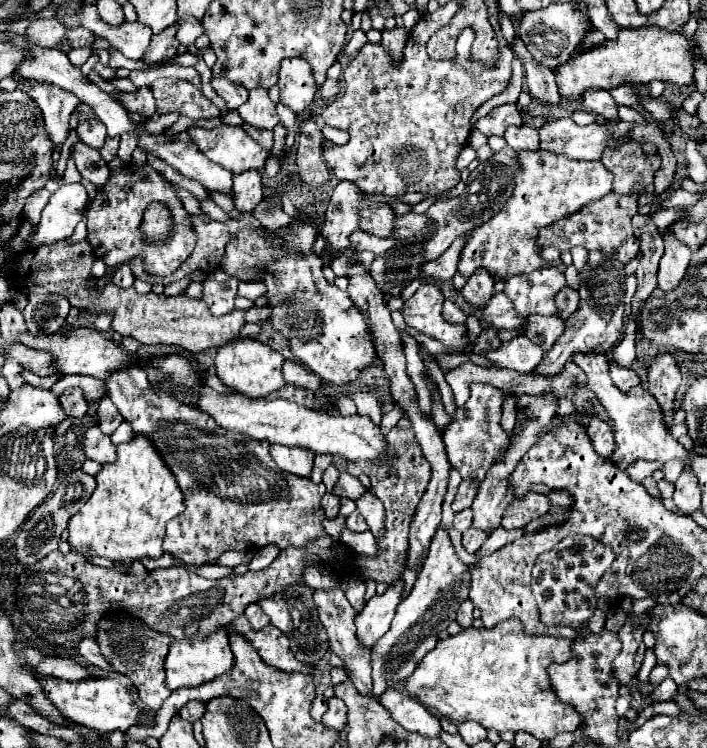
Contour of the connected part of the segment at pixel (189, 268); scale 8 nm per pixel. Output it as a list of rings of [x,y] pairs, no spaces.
[[[192,218],[192,222],[196,222],[196,236],[198,236],[196,248],[188,256],[188,260],[174,272],[174,276],[168,276],[166,282],[162,282],[162,284],[176,282],[194,270],[212,272],[218,268],[218,264],[224,256],[224,246],[230,240],[230,232],[226,232],[224,226],[214,220]]]

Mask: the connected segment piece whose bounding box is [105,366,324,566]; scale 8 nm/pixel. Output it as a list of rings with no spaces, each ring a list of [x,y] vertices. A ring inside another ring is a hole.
[[[130,366],[127,370],[115,372],[105,384],[108,396],[114,400],[124,420],[132,426],[134,436],[144,436],[154,444],[184,494],[186,510],[178,516],[178,520],[170,520],[166,524],[164,552],[174,554],[186,564],[200,566],[204,562],[214,564],[216,556],[226,550],[258,550],[268,544],[274,544],[280,550],[286,546],[306,548],[310,542],[324,536],[324,510],[320,506],[324,484],[312,484],[310,478],[292,476],[276,468],[268,452],[268,442],[252,440],[250,436],[236,436],[234,432],[220,428],[210,414],[198,408],[190,408],[168,394],[152,392],[147,372],[139,366]],[[200,504],[206,506],[204,512],[198,508]]]

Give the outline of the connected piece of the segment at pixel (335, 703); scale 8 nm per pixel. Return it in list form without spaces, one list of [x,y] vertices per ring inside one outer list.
[[[334,696],[328,700],[328,710],[322,716],[322,724],[336,728],[338,732],[344,730],[344,726],[346,726],[346,704],[342,698]]]

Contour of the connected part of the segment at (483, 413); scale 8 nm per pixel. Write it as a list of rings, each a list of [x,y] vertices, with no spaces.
[[[472,384],[470,386],[470,398],[464,406],[456,406],[450,424],[444,430],[444,444],[446,454],[452,464],[460,472],[464,480],[482,482],[492,468],[492,464],[500,462],[508,450],[508,432],[500,426],[502,416],[502,398],[504,392],[490,386],[490,384]]]

